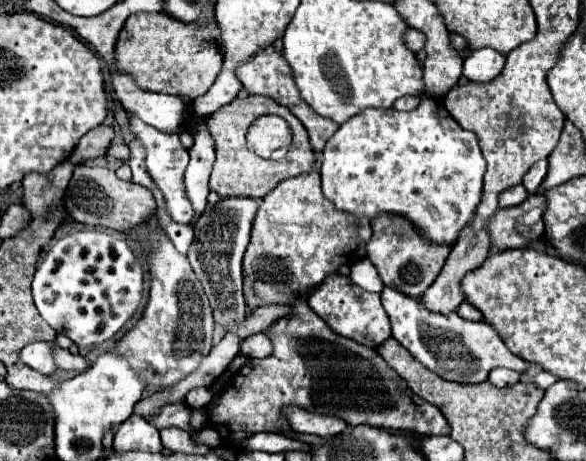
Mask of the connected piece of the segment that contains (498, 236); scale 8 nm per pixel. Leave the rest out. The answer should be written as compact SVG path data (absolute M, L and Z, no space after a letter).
M537 192L531 194L523 204L513 208L499 208L495 216L489 220L489 234L493 240L493 246L499 250L507 248L523 248L531 240L537 240L545 232L543 220L535 222L533 226L523 224L523 214L529 212L533 206L547 206L547 198Z

